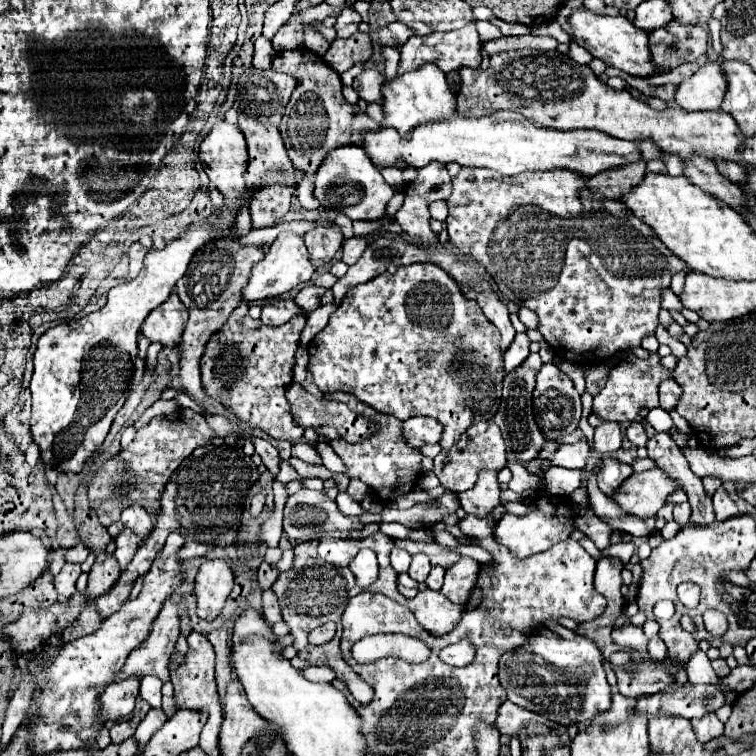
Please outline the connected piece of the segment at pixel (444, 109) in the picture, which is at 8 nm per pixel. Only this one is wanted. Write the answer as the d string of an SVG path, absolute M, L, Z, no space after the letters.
M425 63L417 67L417 71L409 71L405 75L395 75L391 81L383 83L383 111L385 121L383 127L395 127L401 137L409 137L409 131L421 123L433 119L449 119L455 115L455 95L451 93L445 73L435 63Z

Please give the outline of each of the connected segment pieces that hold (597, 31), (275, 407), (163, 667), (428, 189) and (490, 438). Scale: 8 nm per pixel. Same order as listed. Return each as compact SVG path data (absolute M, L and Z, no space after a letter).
M585 7L573 9L569 15L569 25L573 31L573 41L579 43L581 47L585 47L593 57L601 59L607 65L613 65L629 75L637 75L637 77L647 77L655 73L655 65L651 63L651 55L649 55L649 45L647 45L647 31L637 29L625 15L599 15L593 13Z
M293 299L273 301L263 307L263 325L259 319L251 319L247 305L241 303L233 309L221 331L209 337L201 357L201 383L207 395L225 405L225 409L247 427L261 429L277 441L299 441L303 437L303 427L293 423L289 401L285 397L287 387L291 385L293 355L299 347L299 333L305 327L305 317L299 313L301 311L297 311Z
M171 595L153 621L147 639L131 651L123 671L117 675L115 681L129 675L155 675L161 681L169 681L167 663L179 637L179 621L179 597Z
M429 163L419 169L419 175L405 189L405 203L395 213L401 229L419 245L437 245L437 235L429 227L429 203L449 199L451 177L443 163Z
M479 421L479 423L473 423L465 431L465 435L461 435L461 439L449 451L443 449L435 457L435 469L433 471L445 489L465 491L465 489L473 487L473 483L477 481L477 473L481 469L503 469L505 465L507 465L505 443L503 443L499 427L493 421Z

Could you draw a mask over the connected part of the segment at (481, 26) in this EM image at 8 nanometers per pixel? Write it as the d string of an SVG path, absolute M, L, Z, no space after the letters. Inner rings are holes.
M476 20L475 23L479 36L484 42L502 36L500 29L488 21Z

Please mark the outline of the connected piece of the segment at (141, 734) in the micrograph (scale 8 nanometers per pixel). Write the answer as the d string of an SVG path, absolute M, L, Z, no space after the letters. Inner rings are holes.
M151 709L145 719L139 723L137 731L135 731L135 737L137 737L137 743L139 743L139 753L143 751L145 743L151 739L151 735L167 721L167 715L163 709Z

